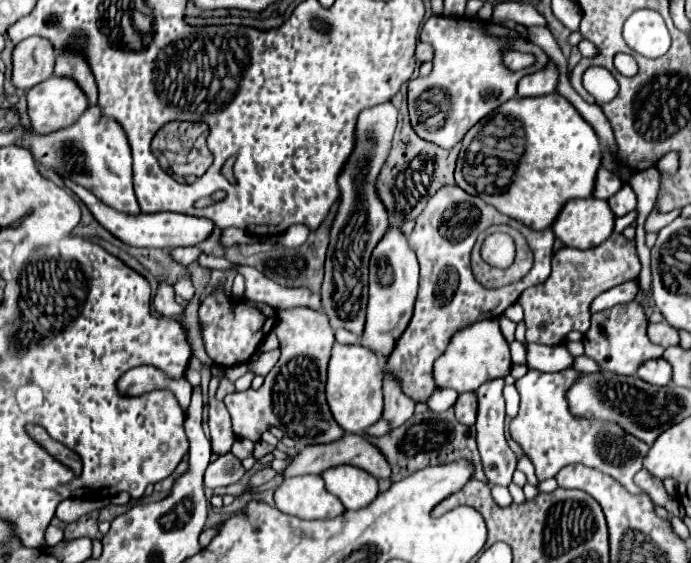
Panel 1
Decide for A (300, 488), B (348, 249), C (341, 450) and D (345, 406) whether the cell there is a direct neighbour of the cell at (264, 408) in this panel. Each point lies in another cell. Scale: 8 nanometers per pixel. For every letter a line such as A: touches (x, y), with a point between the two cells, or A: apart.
A: apart
B: touches (328, 320)
C: touches (322, 442)
D: touches (325, 387)

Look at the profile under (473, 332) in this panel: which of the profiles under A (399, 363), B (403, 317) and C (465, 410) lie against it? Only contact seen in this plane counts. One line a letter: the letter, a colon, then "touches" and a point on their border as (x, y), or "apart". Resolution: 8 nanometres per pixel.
A: touches (449, 343)
B: apart
C: touches (466, 391)

